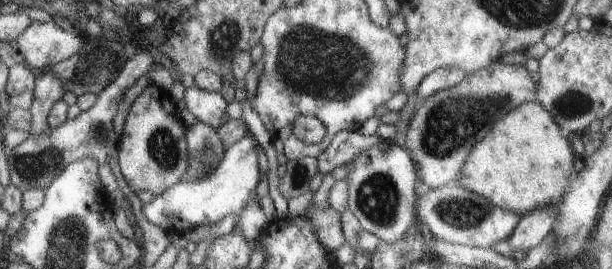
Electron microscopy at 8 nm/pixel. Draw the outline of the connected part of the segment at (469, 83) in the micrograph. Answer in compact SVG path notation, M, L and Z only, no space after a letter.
M496 60L470 73L452 88L427 96L409 118L404 133L404 145L416 164L416 178L430 189L454 180L470 148L488 134L498 118L524 102L534 101L535 88L536 83L524 66Z

